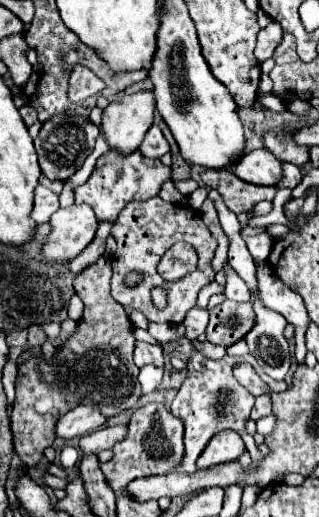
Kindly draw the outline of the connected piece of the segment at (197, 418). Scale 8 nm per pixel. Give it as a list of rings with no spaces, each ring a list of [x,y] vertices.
[[[195,349],[191,359],[187,361],[187,377],[181,383],[177,395],[175,395],[173,403],[171,403],[171,413],[175,417],[179,417],[183,421],[183,425],[185,425],[185,455],[183,455],[183,463],[181,463],[185,473],[195,473],[197,471],[195,463],[197,463],[199,455],[203,453],[203,449],[207,447],[211,437],[225,431],[225,429],[233,429],[247,443],[247,449],[251,451],[253,467],[257,467],[259,461],[263,459],[263,455],[259,453],[253,437],[249,437],[247,431],[245,431],[245,425],[249,421],[249,413],[251,413],[255,397],[233,375],[233,365],[243,363],[243,361],[251,363],[255,367],[255,371],[261,375],[261,379],[267,379],[267,383],[275,385],[273,387],[275,391],[285,391],[287,389],[285,381],[275,381],[269,375],[265,375],[265,371],[261,371],[261,367],[257,365],[257,361],[251,355],[245,355],[245,357],[225,355],[223,359],[213,361],[213,359],[205,357],[201,351]]]

